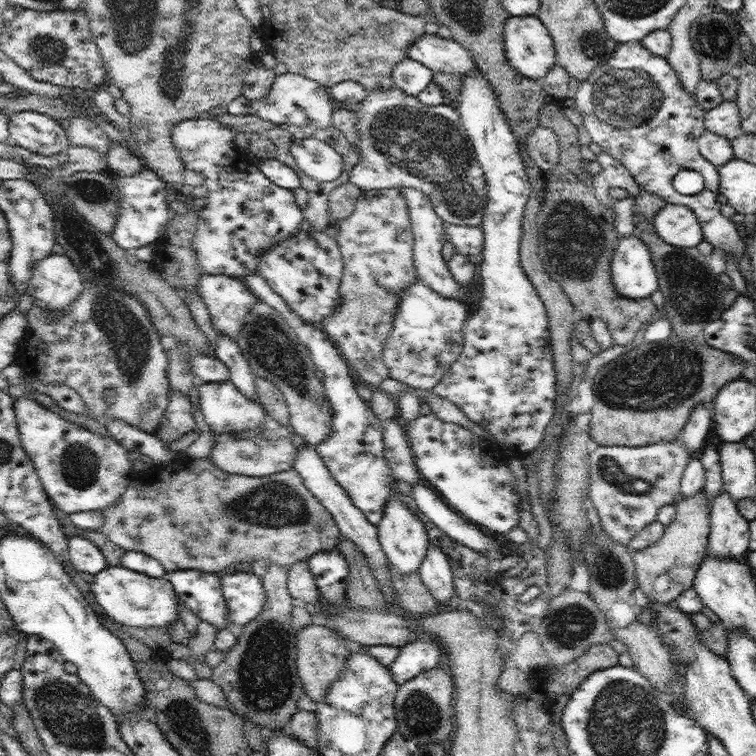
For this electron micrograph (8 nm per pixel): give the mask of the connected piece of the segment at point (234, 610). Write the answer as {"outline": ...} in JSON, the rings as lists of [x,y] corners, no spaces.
{"outline":[[[223,572],[221,588],[228,607],[228,628],[239,632],[244,625],[258,617],[266,604],[261,578],[250,572]]]}

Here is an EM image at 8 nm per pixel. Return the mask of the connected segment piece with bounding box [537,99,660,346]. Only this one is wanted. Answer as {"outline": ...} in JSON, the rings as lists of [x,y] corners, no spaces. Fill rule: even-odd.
{"outline":[[[550,99],[539,113],[539,124],[550,128],[558,136],[561,151],[559,168],[546,172],[546,189],[542,208],[537,214],[538,254],[542,259],[544,270],[552,280],[555,280],[568,295],[577,314],[586,324],[591,318],[602,318],[614,338],[614,344],[627,345],[641,336],[641,331],[650,321],[660,314],[650,297],[645,299],[630,299],[620,296],[612,284],[610,265],[619,241],[615,228],[616,211],[606,208],[594,194],[595,176],[588,172],[588,161],[580,153],[580,143],[576,136],[576,128],[565,116],[563,105],[557,100]]]}

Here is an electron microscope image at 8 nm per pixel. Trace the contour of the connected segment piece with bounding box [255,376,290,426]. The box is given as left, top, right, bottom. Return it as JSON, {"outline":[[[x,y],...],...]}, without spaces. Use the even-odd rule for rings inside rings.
{"outline":[[[258,376],[255,377],[255,385],[256,400],[263,406],[266,413],[277,420],[280,425],[290,425],[289,408],[278,386]]]}

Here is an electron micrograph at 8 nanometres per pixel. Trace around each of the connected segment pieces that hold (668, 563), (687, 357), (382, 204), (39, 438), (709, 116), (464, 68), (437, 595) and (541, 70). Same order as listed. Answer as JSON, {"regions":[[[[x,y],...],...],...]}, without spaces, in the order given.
{"regions":[[[[704,490],[694,496],[680,498],[675,506],[675,520],[665,528],[662,538],[653,546],[632,553],[638,592],[643,599],[647,598],[647,602],[672,603],[693,587],[698,567],[708,554],[711,528],[709,506]]],[[[676,335],[644,344],[607,362],[593,379],[596,402],[591,409],[592,419],[590,436],[598,444],[611,447],[614,445],[647,445],[658,441],[671,441],[683,432],[690,413],[696,405],[713,404],[722,386],[736,380],[744,369],[744,360],[738,355],[709,346],[705,348],[695,340],[682,340]]],[[[397,188],[363,191],[354,212],[338,224],[336,240],[343,260],[343,275],[338,286],[339,302],[334,312],[319,326],[334,341],[344,360],[358,372],[360,380],[373,389],[378,389],[380,383],[388,377],[382,351],[394,323],[393,316],[400,304],[402,289],[417,279],[413,261],[413,236],[406,200]]],[[[29,396],[16,398],[14,412],[22,448],[32,459],[48,498],[58,509],[71,515],[104,512],[114,507],[134,474],[128,451],[120,441],[68,421]]],[[[723,101],[718,107],[706,112],[704,117],[706,129],[734,140],[743,134],[742,124],[739,116],[737,103],[734,101]]],[[[424,33],[410,46],[407,58],[424,64],[433,74],[447,73],[464,78],[477,72],[470,51],[455,39],[440,38],[437,33]]],[[[429,546],[427,556],[417,574],[436,602],[448,609],[450,598],[456,595],[453,586],[453,573],[447,555],[439,547]]],[[[537,15],[508,17],[503,27],[503,44],[509,66],[521,76],[530,78],[532,81],[541,81],[557,63],[550,33]]]]}

